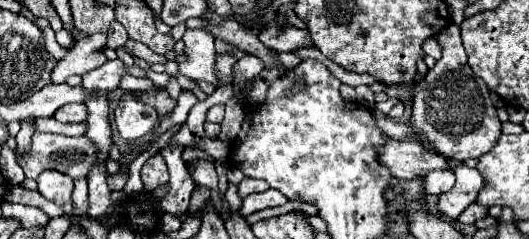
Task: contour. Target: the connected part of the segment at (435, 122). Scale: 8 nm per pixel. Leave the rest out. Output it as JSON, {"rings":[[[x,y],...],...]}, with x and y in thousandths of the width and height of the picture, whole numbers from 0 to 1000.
{"rings":[[[849,100],[830,151],[837,234],[788,351],[781,393],[781,469],[769,502],[739,502],[720,469],[705,469],[720,552],[747,586],[788,586],[792,603],[815,603],[834,653],[879,678],[883,661],[905,661],[924,636],[947,569],[947,510],[928,427],[924,368],[909,326],[894,310],[883,268],[883,226],[871,184],[868,109]]]}

